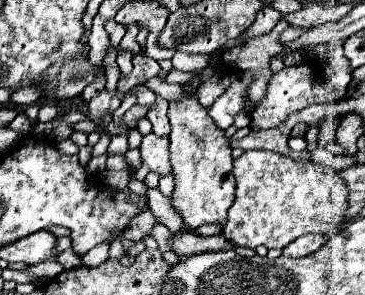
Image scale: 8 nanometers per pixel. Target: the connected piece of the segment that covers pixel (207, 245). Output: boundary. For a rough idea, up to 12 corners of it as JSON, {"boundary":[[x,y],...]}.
{"boundary":[[222,233],[212,237],[172,235],[170,245],[180,257],[206,251],[234,249]]}

